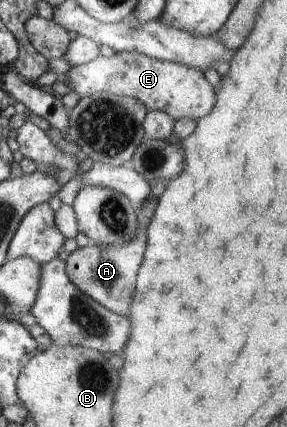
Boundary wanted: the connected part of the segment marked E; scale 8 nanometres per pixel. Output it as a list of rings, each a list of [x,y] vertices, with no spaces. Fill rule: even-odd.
[[[137,51],[116,52],[111,57],[96,56],[88,63],[71,67],[66,73],[68,86],[78,95],[94,92],[112,93],[137,99],[148,112],[164,112],[172,119],[181,117],[199,120],[215,106],[215,89],[204,78],[203,71],[182,62],[171,62],[150,57]]]

